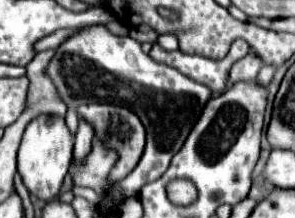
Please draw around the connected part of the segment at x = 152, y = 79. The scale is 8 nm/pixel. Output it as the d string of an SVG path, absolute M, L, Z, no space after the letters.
M91 25L81 29L77 35L73 35L71 39L67 39L57 51L53 61L49 63L49 75L57 87L57 91L61 93L63 101L67 103L67 127L73 135L76 134L78 128L78 116L76 113L77 105L83 103L113 103L113 105L123 105L127 109L131 109L143 123L145 131L147 131L147 145L143 151L141 161L137 163L137 167L117 183L113 197L115 199L127 199L127 197L137 197L137 191L149 183L159 179L165 169L171 163L171 157L183 147L185 139L189 137L193 125L197 123L197 119L203 113L203 107L207 105L207 101L213 97L211 89L205 87L203 83L197 83L193 79L189 79L187 75L183 75L181 71L177 71L175 67L169 67L161 61L155 61L149 53L145 53L141 49L141 43L131 39L129 35L125 37L117 37L111 35L103 25Z

